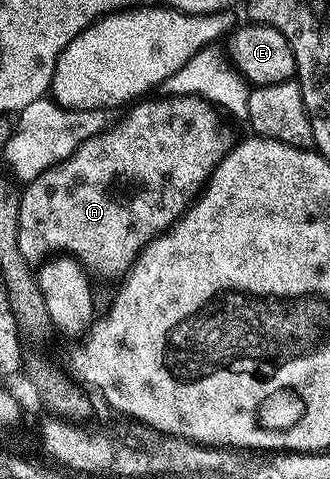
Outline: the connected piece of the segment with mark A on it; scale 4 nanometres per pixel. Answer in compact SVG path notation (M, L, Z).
M176 96L173 99L156 98L151 102L148 100L137 102L128 109L129 117L121 121L107 136L101 136L98 140L90 138L77 149L77 153L69 157L62 164L44 172L28 181L24 185L21 193L21 201L19 202L19 254L23 254L23 258L27 258L29 263L37 266L46 258L54 254L68 254L80 260L82 265L90 273L98 272L101 276L117 276L124 277L125 273L132 268L133 263L137 260L137 255L143 248L146 248L151 241L160 236L162 232L168 232L172 228L174 222L178 220L185 212L186 208L197 199L202 188L209 183L211 174L215 170L215 166L219 166L219 162L225 155L229 153L231 140L225 137L225 128L221 125L222 117L219 115L218 109L212 104L202 100L196 96Z

